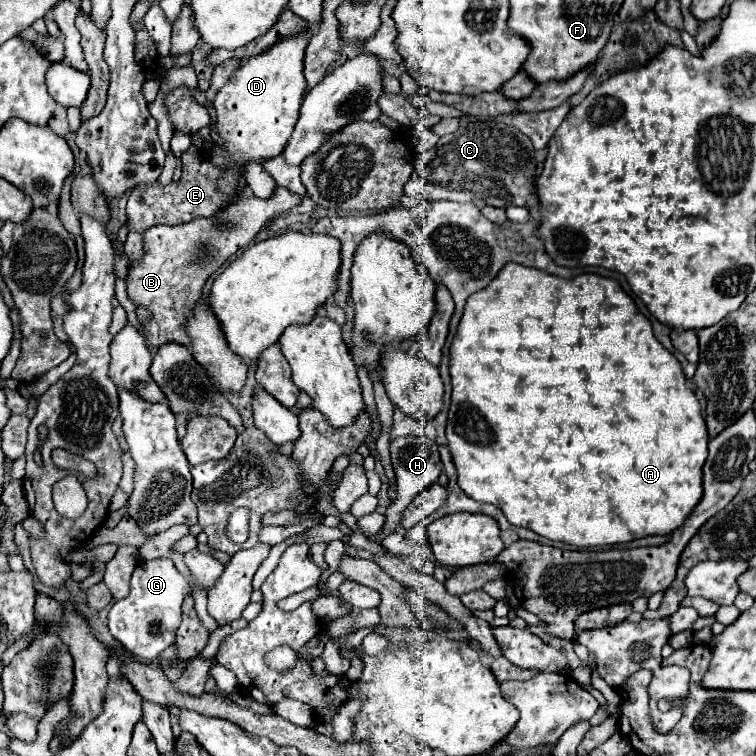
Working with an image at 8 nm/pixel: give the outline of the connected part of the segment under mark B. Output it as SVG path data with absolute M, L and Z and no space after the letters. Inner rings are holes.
M277 188L275 194L267 200L241 196L217 218L195 218L179 226L151 226L151 230L143 232L143 256L137 266L129 268L125 282L129 300L137 306L145 306L151 312L151 318L141 322L141 334L145 336L147 346L151 350L157 350L167 342L187 346L189 336L183 332L183 326L189 316L189 308L199 298L199 290L203 288L207 278L217 272L239 248L247 246L263 226L267 226L273 218L291 210L299 202L299 196L291 194L285 188ZM199 246L205 246L209 250L209 258L197 268L197 264L193 262Z

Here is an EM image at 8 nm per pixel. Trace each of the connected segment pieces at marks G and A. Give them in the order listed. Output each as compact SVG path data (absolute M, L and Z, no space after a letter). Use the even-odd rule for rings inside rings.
M159 558L159 560L151 560L151 562L143 562L135 568L133 576L131 576L131 592L127 598L115 602L109 610L107 616L107 626L109 632L115 640L119 640L123 644L123 648L127 652L131 652L133 656L139 656L143 660L155 660L167 646L171 646L175 642L175 632L181 624L181 604L185 600L185 596L189 596L193 592L193 584L175 568L173 560L169 558Z
M507 264L497 278L481 292L475 292L469 296L467 304L465 304L465 312L461 316L457 334L453 338L451 344L451 360L449 360L449 370L451 370L451 378L453 378L453 394L451 394L451 408L449 408L449 422L447 422L447 440L449 440L449 450L453 456L453 464L457 468L459 480L457 484L463 488L463 492L467 496L471 496L477 502L491 502L497 508L503 510L503 514L507 516L507 520L513 526L525 526L533 532L537 532L539 536L553 540L553 542L565 542L565 544L573 544L579 548L589 548L589 546L613 546L613 544L625 544L631 540L639 540L643 536L667 536L671 532L675 532L677 528L683 526L683 522L687 520L687 516L693 512L693 508L699 504L701 496L703 496L703 464L707 460L707 442L709 442L709 434L707 434L707 426L705 426L705 418L701 414L701 404L695 398L693 390L687 388L687 380L683 374L683 368L679 364L679 360L667 352L667 348L663 348L663 344L659 344L659 340L653 336L651 330L651 322L637 310L635 302L621 290L619 282L613 278L603 278L597 274L587 274L575 280L561 280L557 276L545 274L541 270L535 268L525 268L521 264Z

